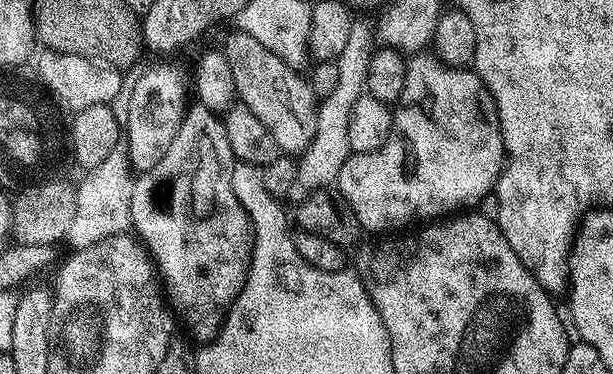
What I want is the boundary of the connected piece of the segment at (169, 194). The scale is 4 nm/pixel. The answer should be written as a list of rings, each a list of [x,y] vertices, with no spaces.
[[[191,103],[180,122],[180,130],[176,130],[176,138],[172,138],[172,146],[168,146],[168,154],[156,162],[152,171],[141,173],[133,181],[130,199],[133,231],[146,245],[146,251],[157,267],[164,295],[175,317],[198,342],[209,342],[218,336],[230,307],[248,278],[250,255],[254,249],[250,216],[244,206],[240,206],[236,190],[232,190],[232,170],[236,161],[222,122],[219,113],[208,110],[203,104]]]

